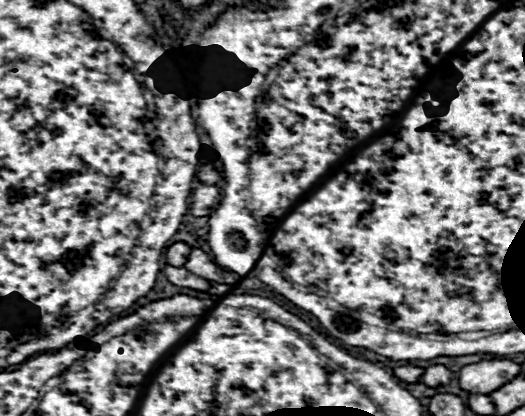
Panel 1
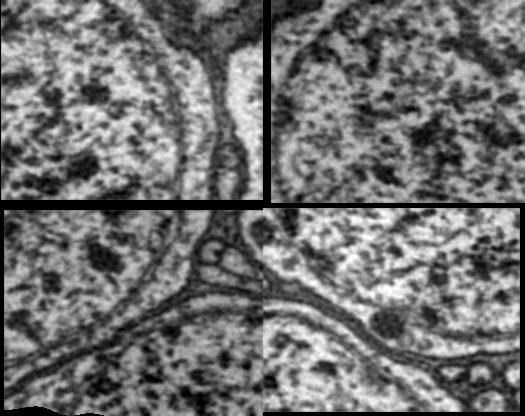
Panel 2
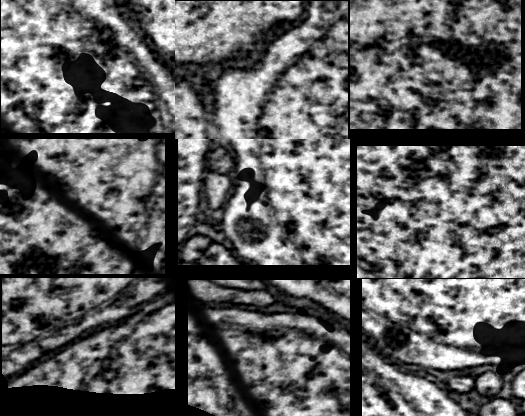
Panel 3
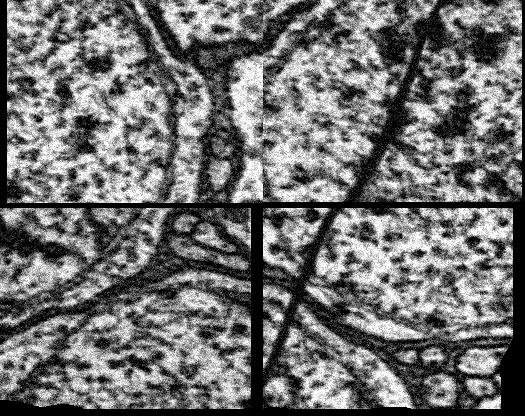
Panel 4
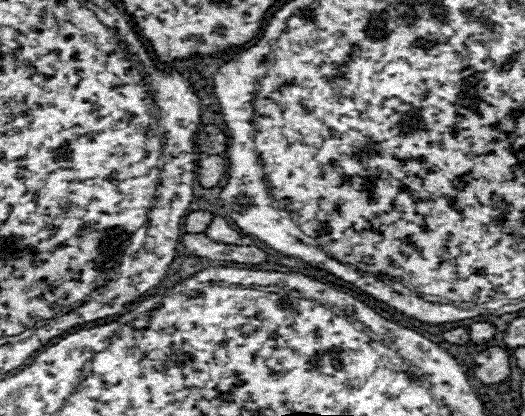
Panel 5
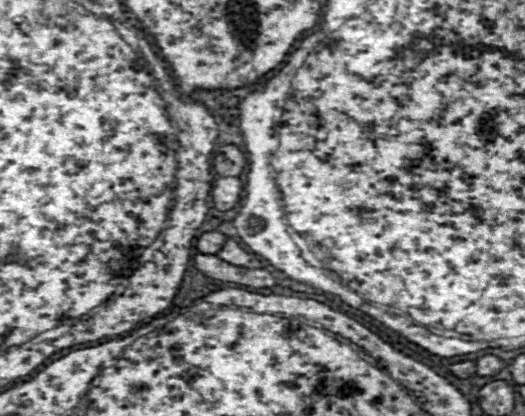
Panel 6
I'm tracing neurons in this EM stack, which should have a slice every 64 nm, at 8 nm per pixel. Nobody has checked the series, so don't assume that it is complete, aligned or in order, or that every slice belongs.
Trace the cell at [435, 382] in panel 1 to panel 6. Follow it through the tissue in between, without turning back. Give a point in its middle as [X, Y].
[489, 366]

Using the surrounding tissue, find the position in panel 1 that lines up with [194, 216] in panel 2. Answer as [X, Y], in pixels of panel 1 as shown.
[164, 217]

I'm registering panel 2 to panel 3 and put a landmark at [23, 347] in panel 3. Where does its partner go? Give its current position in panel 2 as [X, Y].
[18, 363]

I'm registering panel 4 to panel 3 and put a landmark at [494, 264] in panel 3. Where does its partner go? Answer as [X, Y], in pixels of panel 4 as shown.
[451, 239]

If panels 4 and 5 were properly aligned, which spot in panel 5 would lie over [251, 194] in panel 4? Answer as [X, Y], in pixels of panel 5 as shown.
[242, 187]

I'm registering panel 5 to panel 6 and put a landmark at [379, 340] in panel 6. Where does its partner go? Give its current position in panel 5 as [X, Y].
[372, 309]

